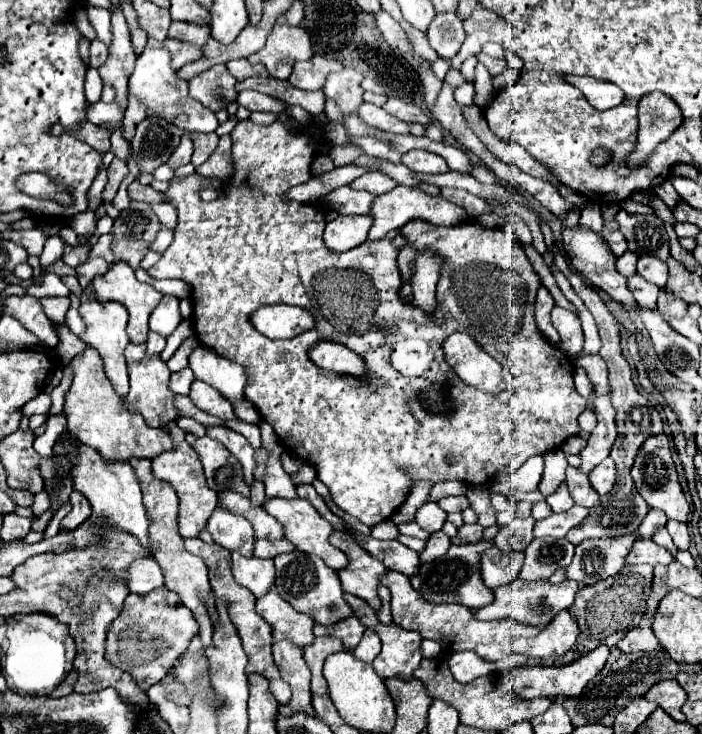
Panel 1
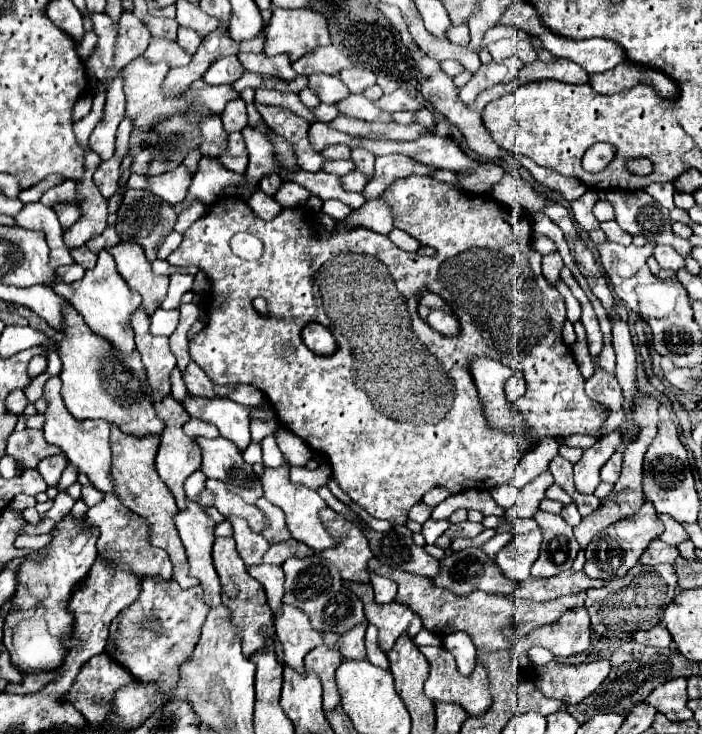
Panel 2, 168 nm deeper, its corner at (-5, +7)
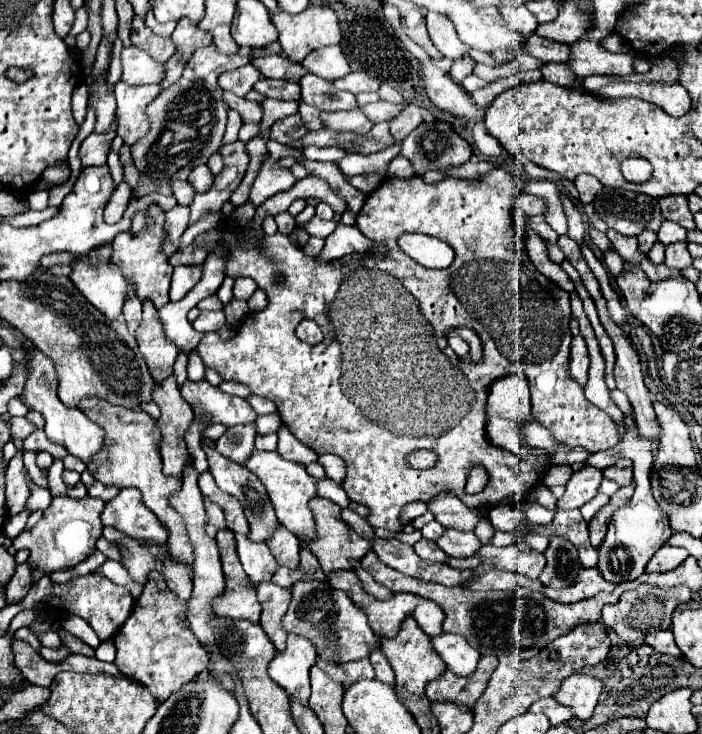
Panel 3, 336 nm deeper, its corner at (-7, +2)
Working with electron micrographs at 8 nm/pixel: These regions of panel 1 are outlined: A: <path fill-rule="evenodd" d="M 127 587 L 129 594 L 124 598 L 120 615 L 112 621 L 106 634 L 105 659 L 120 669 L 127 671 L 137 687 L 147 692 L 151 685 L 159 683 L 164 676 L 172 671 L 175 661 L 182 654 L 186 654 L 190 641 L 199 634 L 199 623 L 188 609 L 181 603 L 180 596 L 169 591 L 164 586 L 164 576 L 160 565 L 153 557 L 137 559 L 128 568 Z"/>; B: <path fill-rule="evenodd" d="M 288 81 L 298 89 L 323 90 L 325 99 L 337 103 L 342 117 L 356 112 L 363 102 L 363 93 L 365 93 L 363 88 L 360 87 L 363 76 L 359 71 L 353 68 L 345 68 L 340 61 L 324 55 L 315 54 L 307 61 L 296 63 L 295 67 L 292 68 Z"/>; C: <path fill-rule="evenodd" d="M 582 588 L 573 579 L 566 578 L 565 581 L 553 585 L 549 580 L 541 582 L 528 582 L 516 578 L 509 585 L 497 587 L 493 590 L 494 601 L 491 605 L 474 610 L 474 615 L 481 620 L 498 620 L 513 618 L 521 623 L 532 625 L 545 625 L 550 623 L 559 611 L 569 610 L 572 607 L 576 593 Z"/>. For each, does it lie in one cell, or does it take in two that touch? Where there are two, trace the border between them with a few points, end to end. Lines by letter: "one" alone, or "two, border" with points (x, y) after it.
A: two, border (164, 586), (149, 590), (142, 595), (129, 593)
B: two, border (345, 68), (332, 71), (326, 77), (323, 89)
C: one

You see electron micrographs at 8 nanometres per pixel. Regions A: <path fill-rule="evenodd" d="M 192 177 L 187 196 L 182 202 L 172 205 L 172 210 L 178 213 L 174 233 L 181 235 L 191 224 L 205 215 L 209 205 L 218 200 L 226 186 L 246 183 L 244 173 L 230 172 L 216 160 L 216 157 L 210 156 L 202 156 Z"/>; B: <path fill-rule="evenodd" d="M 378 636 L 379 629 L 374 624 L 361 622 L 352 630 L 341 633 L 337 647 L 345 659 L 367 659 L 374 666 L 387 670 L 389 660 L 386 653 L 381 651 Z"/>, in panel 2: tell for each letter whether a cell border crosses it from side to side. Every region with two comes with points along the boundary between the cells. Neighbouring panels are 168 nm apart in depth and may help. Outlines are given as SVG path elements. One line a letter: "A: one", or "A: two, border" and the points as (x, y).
A: two, border (208, 206), (200, 201), (193, 201), (178, 214)
B: two, border (368, 624), (364, 633), (366, 658)

